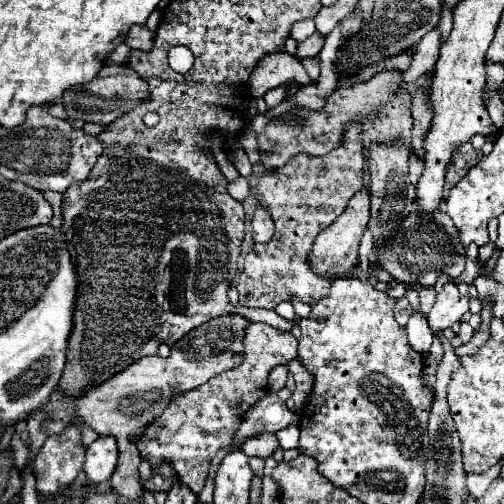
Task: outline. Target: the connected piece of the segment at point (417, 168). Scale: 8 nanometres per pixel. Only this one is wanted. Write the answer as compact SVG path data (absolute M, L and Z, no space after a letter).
M411 153L408 163L410 181L414 186L416 186L424 169L424 161L418 158L415 154Z

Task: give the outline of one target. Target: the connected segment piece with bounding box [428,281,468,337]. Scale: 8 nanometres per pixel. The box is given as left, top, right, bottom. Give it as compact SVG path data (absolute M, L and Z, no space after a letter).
M450 281L442 287L436 297L432 311L428 313L428 323L432 333L438 337L446 327L452 327L468 311L468 299L458 293L458 287Z

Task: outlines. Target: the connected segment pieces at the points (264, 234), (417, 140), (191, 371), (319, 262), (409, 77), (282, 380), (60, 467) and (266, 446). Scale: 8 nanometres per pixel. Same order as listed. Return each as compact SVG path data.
M258 205L254 219L252 219L252 229L254 229L254 241L258 243L268 243L274 235L274 221L270 217L268 207Z
M416 89L412 95L412 117L414 117L414 129L412 129L412 145L414 153L422 157L422 139L430 127L432 119L432 107L428 103L428 95L422 89Z
M232 313L214 317L208 323L192 329L178 343L174 343L170 357L142 357L128 365L122 373L110 377L110 381L104 381L104 385L92 385L90 389L86 389L86 393L76 397L76 411L84 425L92 427L100 435L114 435L118 441L120 459L112 475L112 489L122 499L128 499L128 503L138 503L142 495L142 483L138 475L140 453L136 447L142 429L146 429L150 421L156 421L174 397L200 387L210 377L240 363L242 335L246 323L248 321L244 317Z
M364 187L350 199L344 215L340 215L330 227L326 227L326 231L322 231L316 237L312 253L310 253L312 269L324 277L346 277L346 275L350 275L352 267L358 263L358 245L360 245L362 233L368 225L368 217L370 217L370 189Z
M433 29L416 45L416 49L411 58L410 68L403 75L404 80L406 80L406 83L403 85L405 90L408 89L408 83L415 82L416 79L435 66L441 45L439 38L439 30Z
M278 365L270 371L270 377L268 377L268 389L270 393L276 393L278 389L282 389L286 385L286 379L288 379L288 367L286 365Z
M68 425L68 427L64 427L62 433L50 435L46 439L46 443L42 445L42 449L38 451L38 455L34 459L34 473L36 473L36 479L38 479L36 491L38 491L40 501L48 495L56 495L56 493L68 489L70 483L82 475L84 459L86 459L86 447L82 445L80 433L82 431L80 431L78 425Z
M260 433L258 437L248 437L242 443L242 451L246 455L256 455L256 457L270 457L274 449L278 447L278 439L272 433Z

